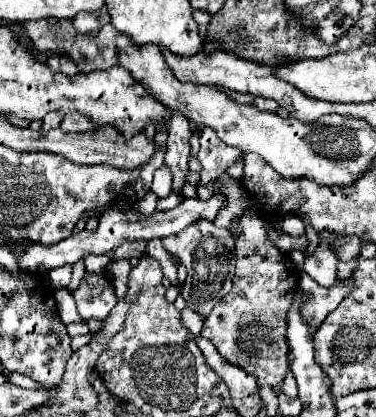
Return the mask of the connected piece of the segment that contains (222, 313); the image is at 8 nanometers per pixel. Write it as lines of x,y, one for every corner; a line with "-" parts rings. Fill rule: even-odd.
245,210
239,218
239,226
241,234
235,240
237,270
233,276
233,288
211,310
209,324
203,326
201,336
211,340
229,364
255,376
259,386
277,388
283,384
287,374
289,346
285,320
287,308
297,292
297,266
269,240
265,222
257,212

